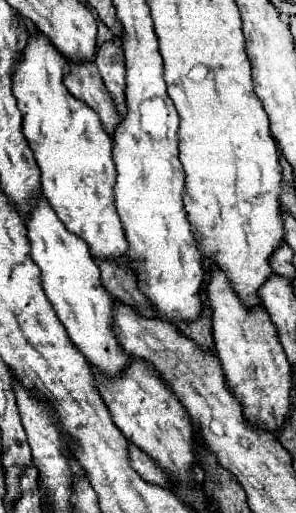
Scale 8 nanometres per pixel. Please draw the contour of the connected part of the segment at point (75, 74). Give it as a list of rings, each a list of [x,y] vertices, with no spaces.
[[[70,63],[70,73],[66,75],[64,83],[76,99],[80,99],[82,103],[86,103],[90,109],[98,113],[102,121],[102,129],[112,137],[118,125],[122,123],[122,117],[116,111],[112,97],[108,95],[96,65],[88,63],[88,67],[72,67]]]

